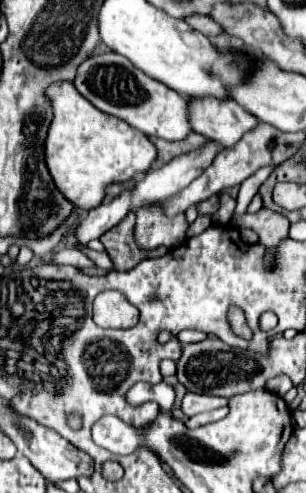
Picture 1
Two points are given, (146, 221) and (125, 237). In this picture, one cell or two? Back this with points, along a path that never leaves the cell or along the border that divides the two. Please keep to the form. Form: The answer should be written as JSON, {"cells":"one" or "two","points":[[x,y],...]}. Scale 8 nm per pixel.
{"cells":"two","points":[[136,212],[136,243],[141,248],[144,249],[155,249],[161,246],[167,247],[168,249]]}

